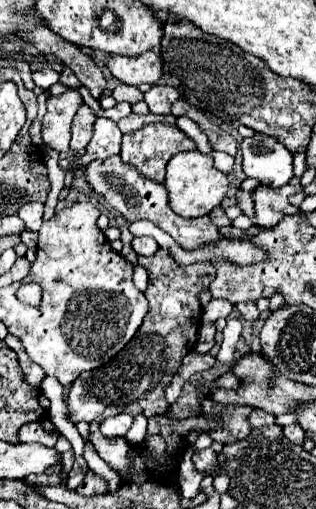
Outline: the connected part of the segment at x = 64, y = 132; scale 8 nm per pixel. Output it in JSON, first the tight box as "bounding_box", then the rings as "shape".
{"bounding_box":[42,89,82,155],"shape":[[[70,89],[62,95],[54,95],[48,99],[48,111],[42,123],[42,139],[48,147],[66,155],[70,149],[70,125],[72,119],[82,105],[82,97],[76,89]]]}

